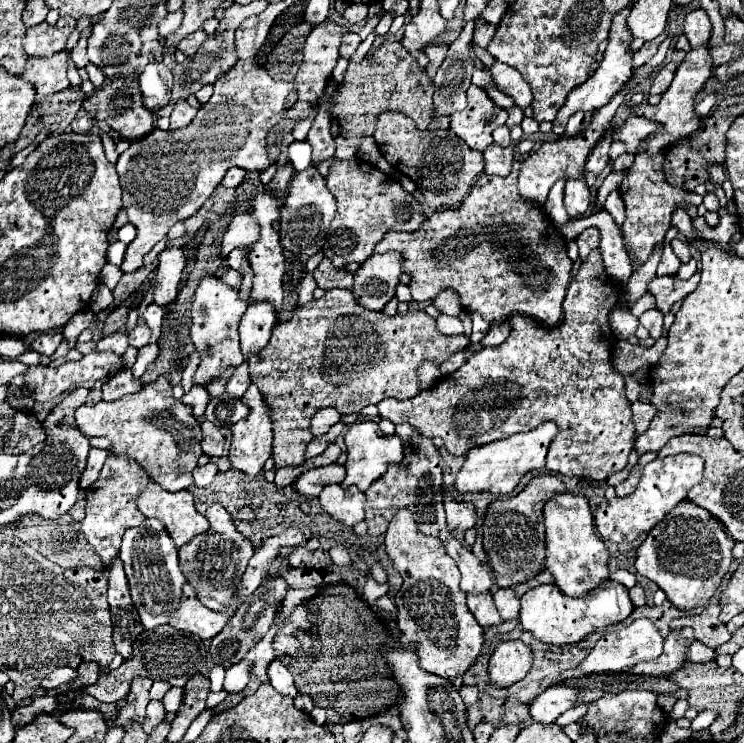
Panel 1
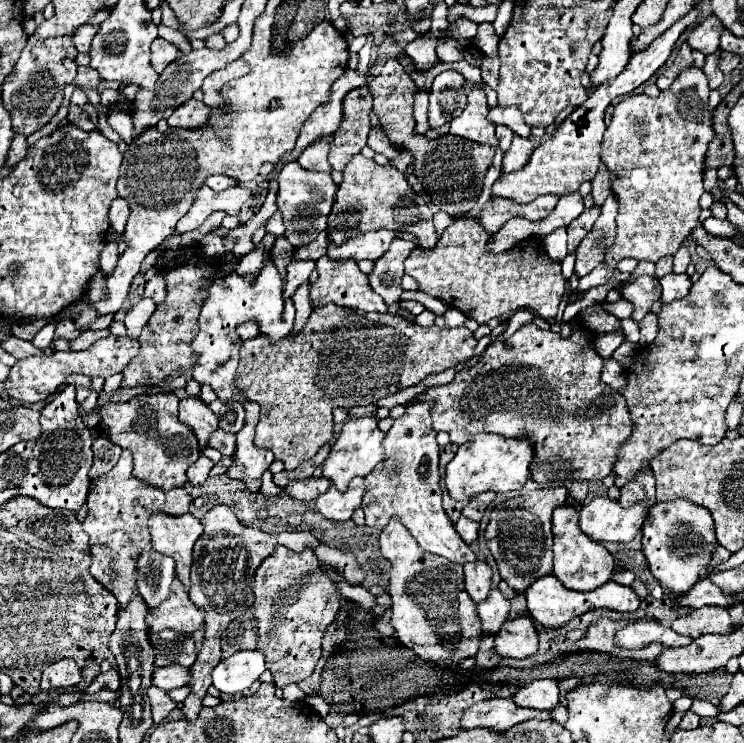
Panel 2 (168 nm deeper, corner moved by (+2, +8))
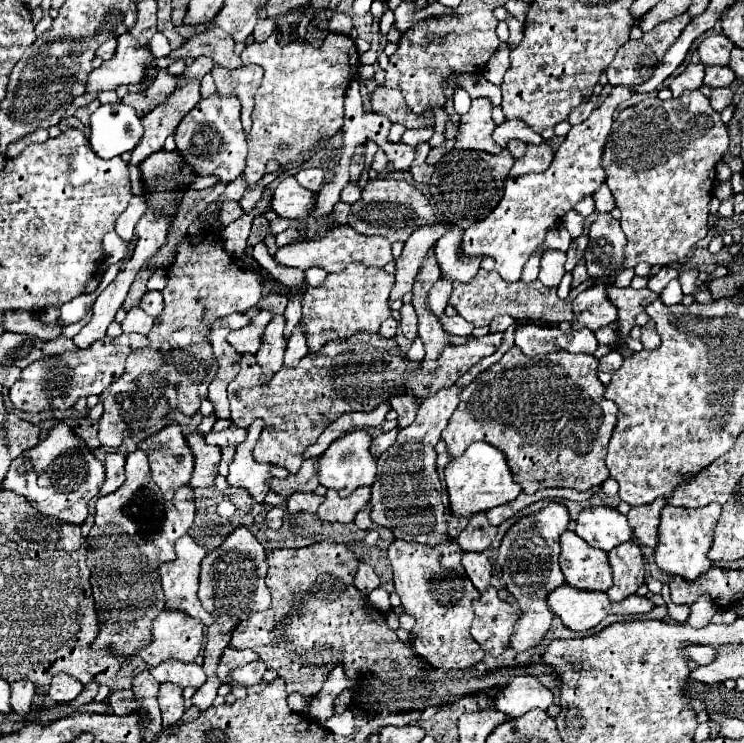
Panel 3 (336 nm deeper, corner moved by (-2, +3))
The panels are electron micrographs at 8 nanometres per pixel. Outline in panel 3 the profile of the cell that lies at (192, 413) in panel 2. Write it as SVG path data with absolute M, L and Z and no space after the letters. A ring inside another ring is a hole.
M190 433L186 437L188 447L194 455L194 471L190 477L190 487L212 487L214 479L218 475L218 463L220 463L220 449L214 449L204 443L204 435Z

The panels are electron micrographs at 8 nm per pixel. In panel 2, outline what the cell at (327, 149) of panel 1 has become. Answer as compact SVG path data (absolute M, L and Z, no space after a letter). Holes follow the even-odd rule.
M322 136L316 142L312 142L298 158L298 162L302 164L302 168L308 170L332 170L328 164L328 152L332 146L332 136Z

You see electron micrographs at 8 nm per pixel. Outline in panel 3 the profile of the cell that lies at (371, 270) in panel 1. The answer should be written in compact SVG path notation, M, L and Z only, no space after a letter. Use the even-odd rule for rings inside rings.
M434 223L434 225L422 225L404 245L402 257L396 261L396 283L392 287L390 299L402 299L404 293L412 291L412 285L416 281L418 271L422 269L428 253L432 247L436 247L438 239L450 231L450 223Z

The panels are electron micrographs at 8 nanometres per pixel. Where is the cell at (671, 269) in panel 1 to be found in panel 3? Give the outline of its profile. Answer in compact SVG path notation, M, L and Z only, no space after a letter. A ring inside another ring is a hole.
M662 267L656 275L652 275L650 279L648 279L648 289L650 291L654 291L656 295L660 295L662 293L662 289L672 281L672 279L676 279L678 277L678 271L676 269L672 269L672 267Z

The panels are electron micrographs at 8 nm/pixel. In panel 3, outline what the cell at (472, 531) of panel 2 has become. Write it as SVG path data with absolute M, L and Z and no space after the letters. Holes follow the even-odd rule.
M476 513L474 517L470 517L466 529L460 533L458 537L458 545L464 551L484 551L490 547L492 539L496 537L496 527L490 525L486 513Z

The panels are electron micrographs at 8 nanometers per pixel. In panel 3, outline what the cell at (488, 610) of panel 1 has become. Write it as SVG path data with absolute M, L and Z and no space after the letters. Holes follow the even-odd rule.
M464 553L462 555L462 565L466 569L466 575L474 583L474 587L482 593L490 585L492 577L492 565L484 553Z

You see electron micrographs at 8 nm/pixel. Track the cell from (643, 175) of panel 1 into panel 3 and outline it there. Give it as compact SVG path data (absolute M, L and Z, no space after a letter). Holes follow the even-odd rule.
M702 91L668 101L646 97L620 111L602 153L602 167L606 185L622 213L622 231L628 237L624 267L682 261L708 235L708 203L716 183L714 167L726 149L728 129Z

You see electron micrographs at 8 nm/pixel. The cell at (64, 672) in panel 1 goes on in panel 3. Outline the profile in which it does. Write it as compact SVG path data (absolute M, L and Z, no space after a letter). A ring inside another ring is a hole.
M56 673L50 681L48 695L56 703L68 703L68 701L76 699L80 695L80 691L82 691L82 685L78 685L78 681L74 681L74 677L70 677L66 673Z

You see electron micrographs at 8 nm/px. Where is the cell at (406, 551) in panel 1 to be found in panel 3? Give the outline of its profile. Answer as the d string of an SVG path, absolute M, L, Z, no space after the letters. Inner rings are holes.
M396 539L388 547L388 559L392 563L394 587L402 599L402 607L416 619L412 629L412 647L416 655L442 671L468 669L482 661L484 651L470 635L470 623L474 619L472 601L478 599L480 593L462 569L462 547L456 541L428 547Z

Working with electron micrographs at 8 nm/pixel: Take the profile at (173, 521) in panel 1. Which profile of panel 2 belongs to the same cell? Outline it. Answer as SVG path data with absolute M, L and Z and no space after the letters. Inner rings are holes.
M154 512L148 518L148 528L152 534L154 550L168 554L176 560L176 576L182 580L186 590L190 590L192 546L202 534L204 524L190 512L180 516Z

